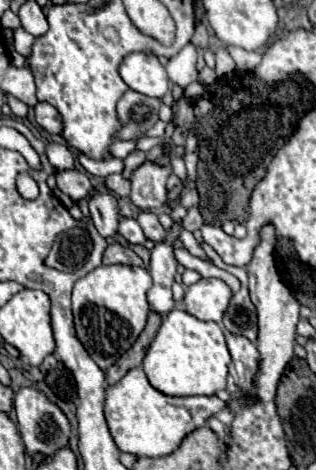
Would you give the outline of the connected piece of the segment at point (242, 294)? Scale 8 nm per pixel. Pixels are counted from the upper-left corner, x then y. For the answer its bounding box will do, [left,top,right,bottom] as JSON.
[224,282,258,344]

